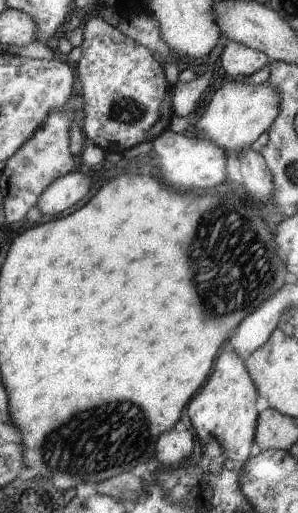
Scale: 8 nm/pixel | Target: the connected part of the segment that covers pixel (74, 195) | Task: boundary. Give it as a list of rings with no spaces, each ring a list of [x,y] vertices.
[[[78,171],[56,179],[36,203],[43,215],[60,215],[78,205],[90,191],[90,176]]]

